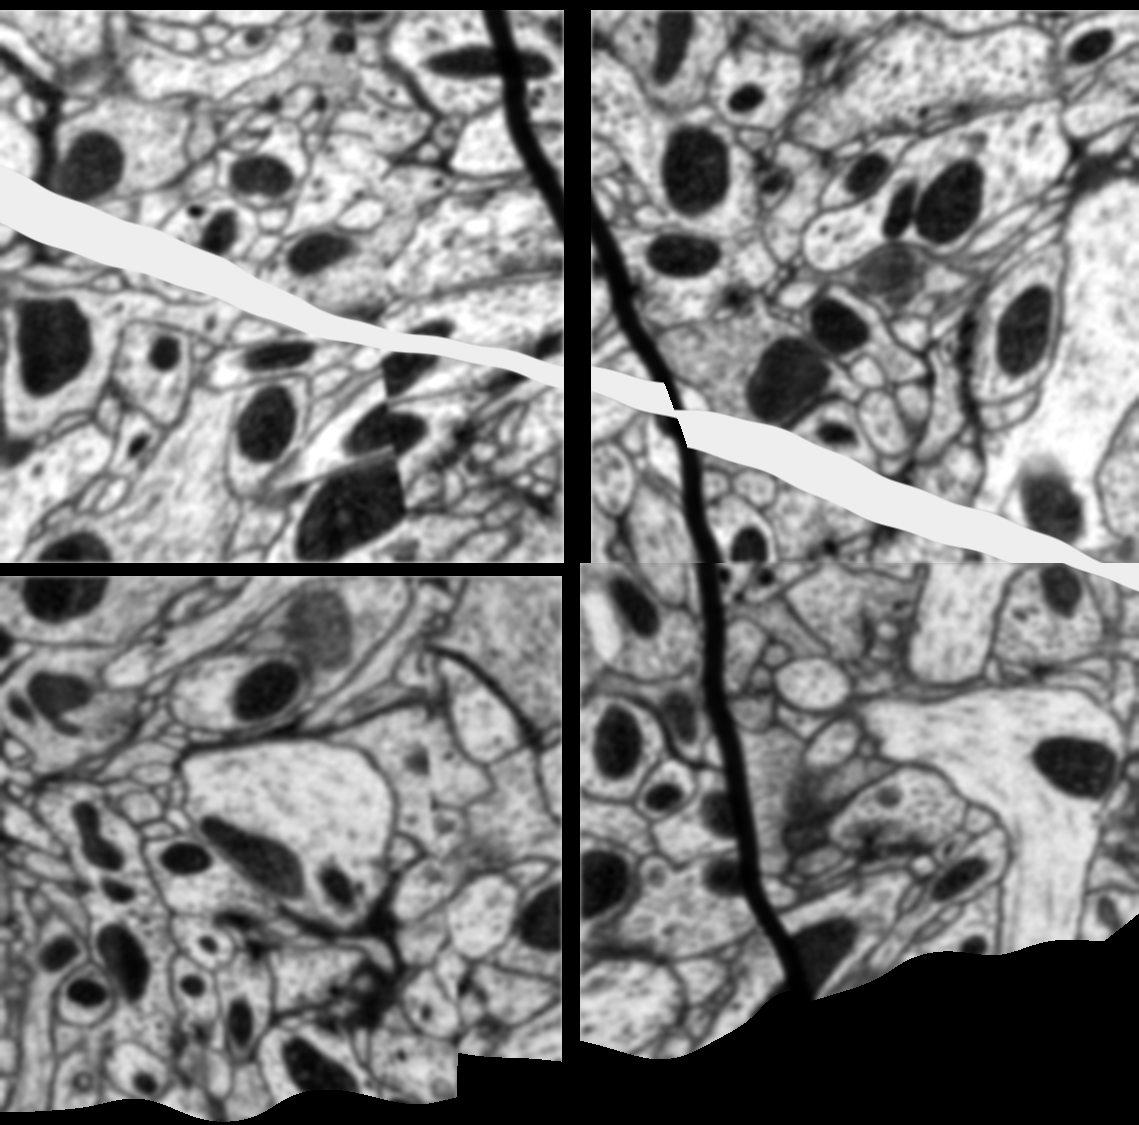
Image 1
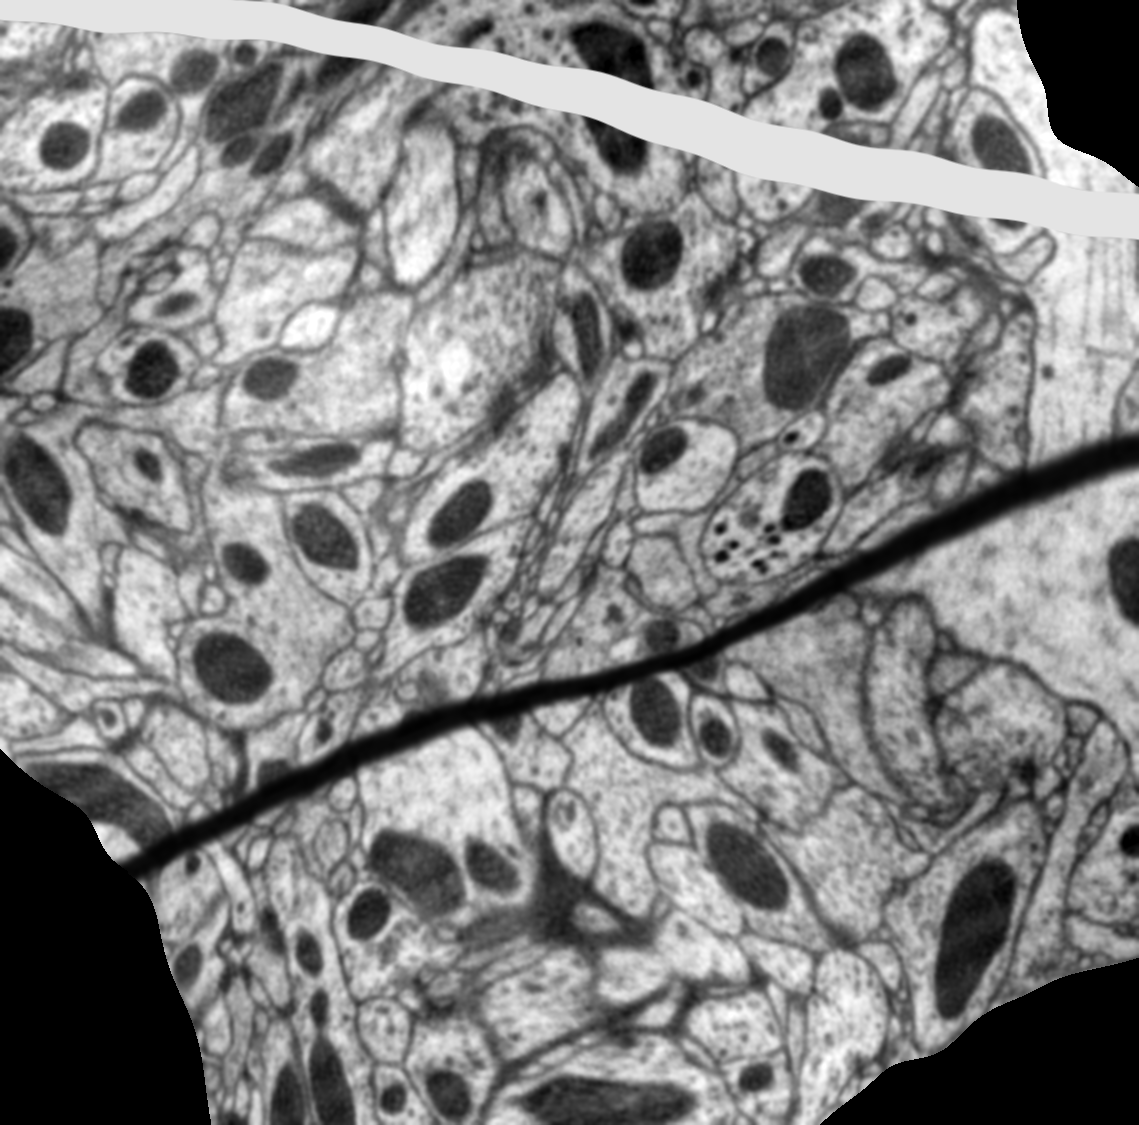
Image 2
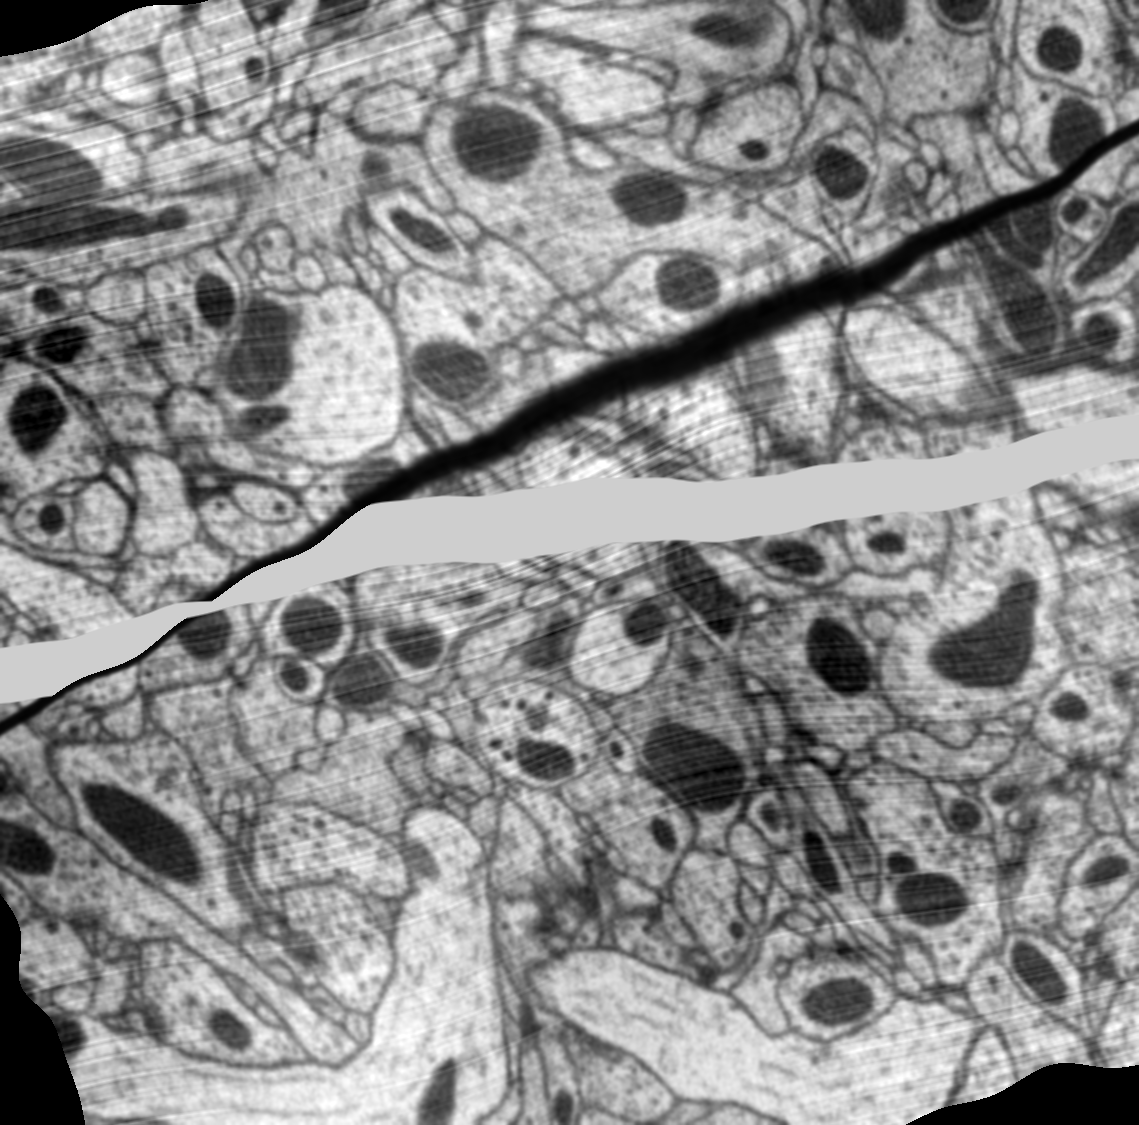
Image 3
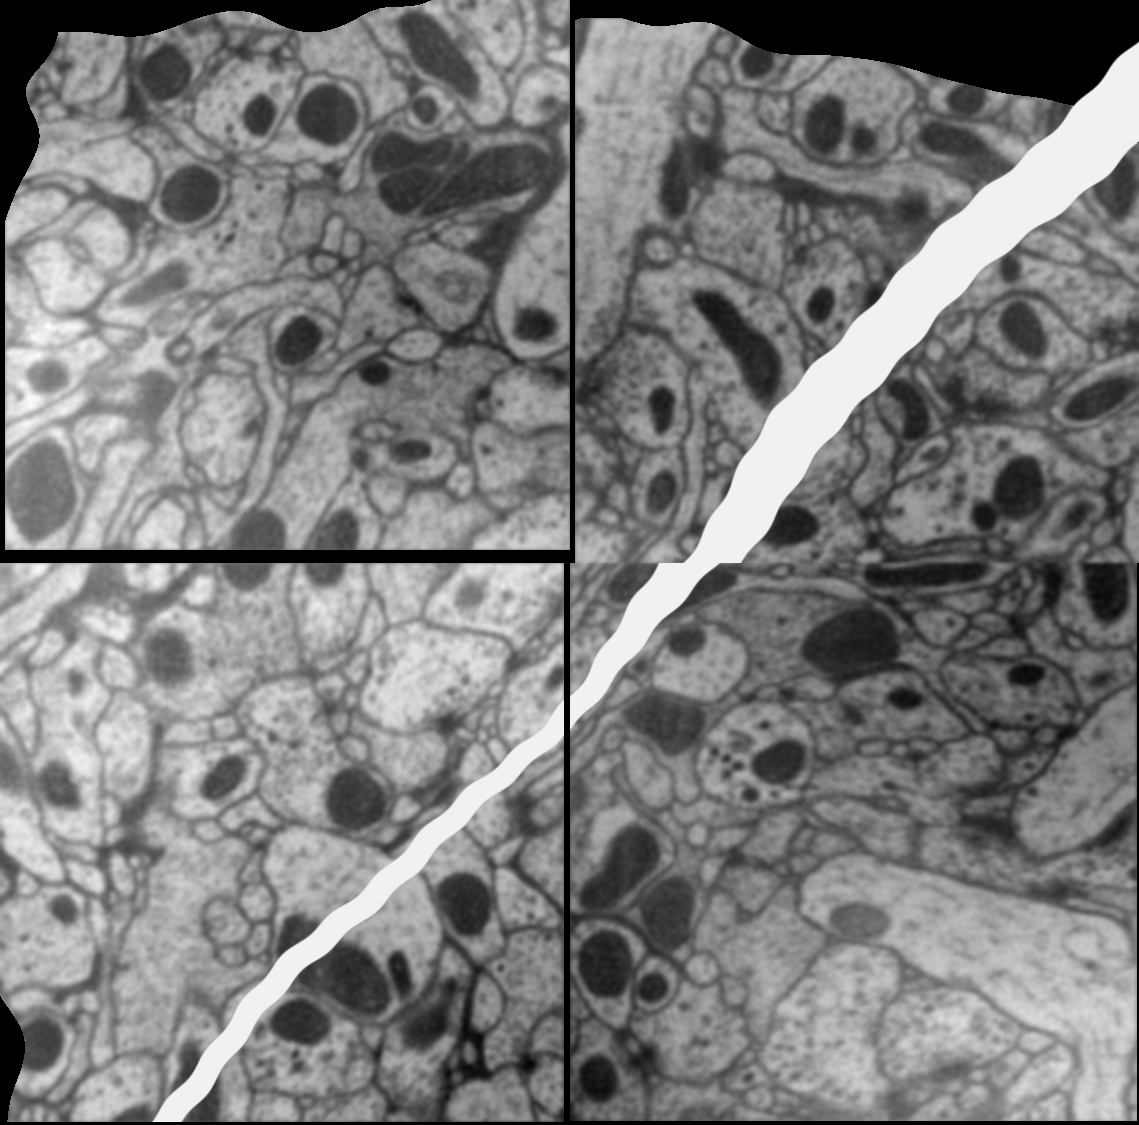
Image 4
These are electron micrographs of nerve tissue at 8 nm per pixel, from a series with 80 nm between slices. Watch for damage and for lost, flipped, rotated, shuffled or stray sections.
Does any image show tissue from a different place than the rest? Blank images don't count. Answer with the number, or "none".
none

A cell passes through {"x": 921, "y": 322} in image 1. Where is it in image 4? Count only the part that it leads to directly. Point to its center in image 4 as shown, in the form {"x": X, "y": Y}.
{"x": 971, "y": 603}

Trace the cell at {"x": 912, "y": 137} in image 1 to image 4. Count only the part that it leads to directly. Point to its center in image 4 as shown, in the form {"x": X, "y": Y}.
{"x": 931, "y": 454}

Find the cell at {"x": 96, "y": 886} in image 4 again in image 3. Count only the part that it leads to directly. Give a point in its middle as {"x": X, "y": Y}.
{"x": 286, "y": 79}

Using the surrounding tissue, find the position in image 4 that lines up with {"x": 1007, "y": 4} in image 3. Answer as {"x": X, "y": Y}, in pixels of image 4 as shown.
{"x": 213, "y": 154}

